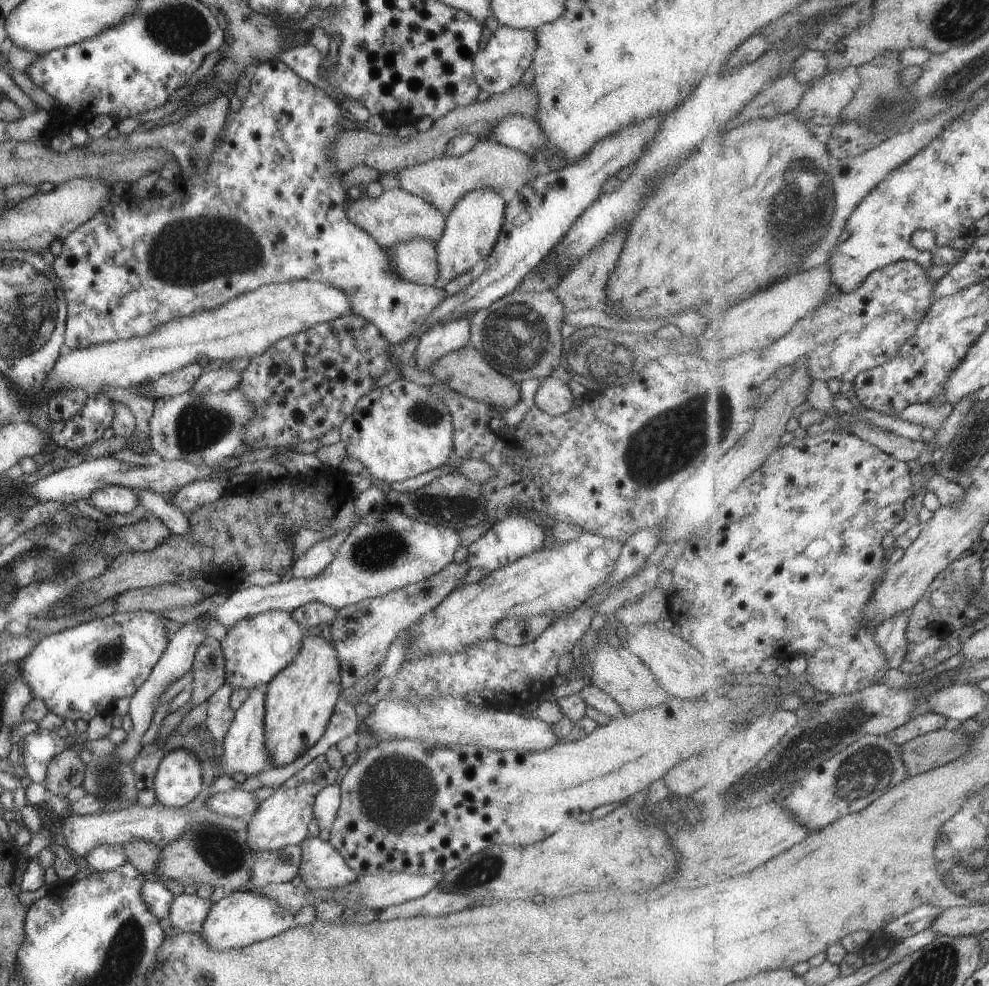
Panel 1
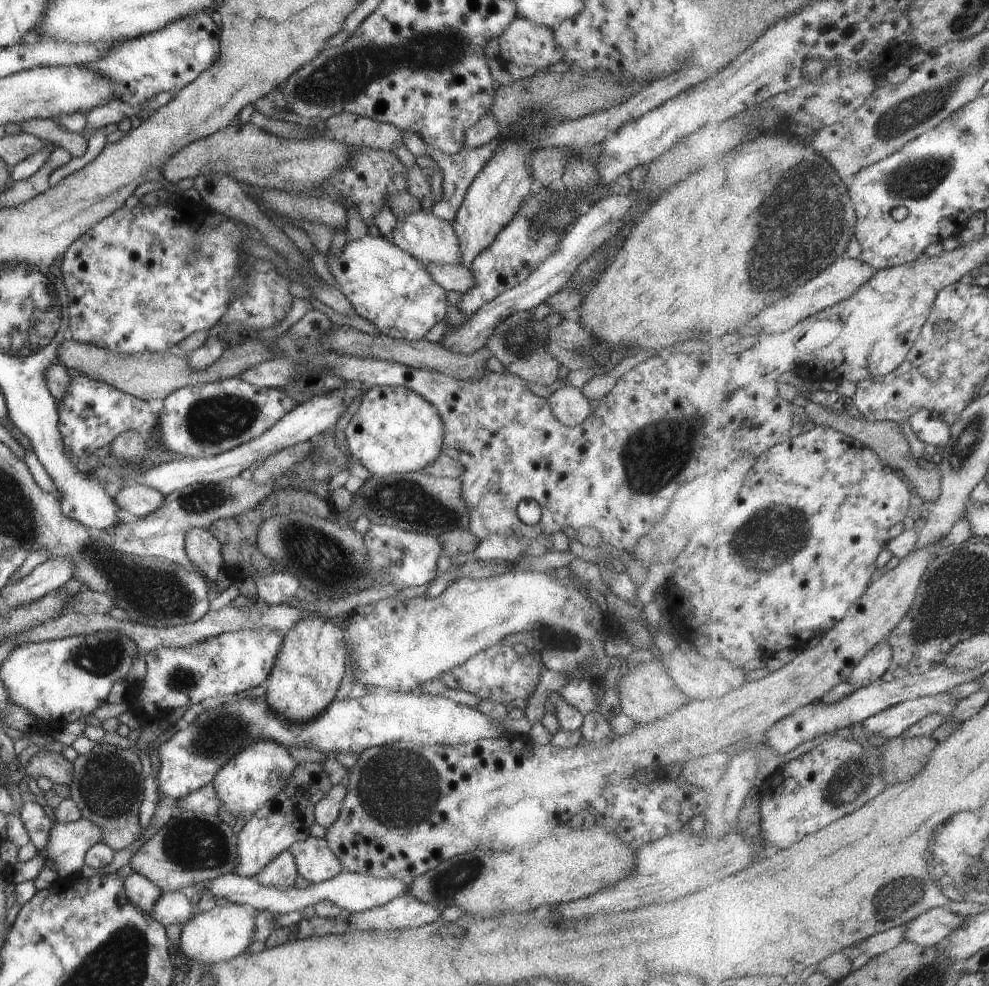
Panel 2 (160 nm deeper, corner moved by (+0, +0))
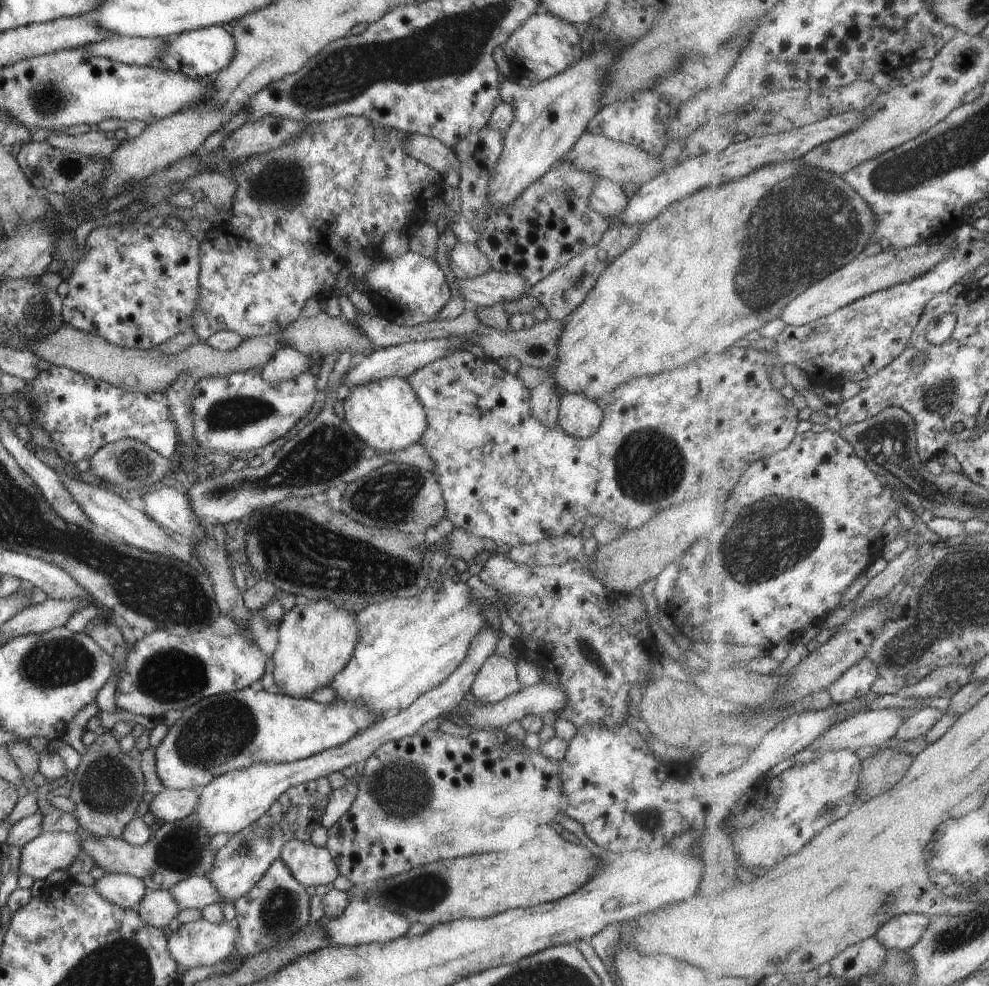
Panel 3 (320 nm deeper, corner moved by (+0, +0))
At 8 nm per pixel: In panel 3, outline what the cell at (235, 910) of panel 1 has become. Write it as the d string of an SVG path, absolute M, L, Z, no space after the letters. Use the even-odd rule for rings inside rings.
M203 917L190 923L181 924L177 930L166 937L167 950L176 964L185 969L225 961L231 949L235 948L238 932L233 922L223 920L220 923L207 922Z

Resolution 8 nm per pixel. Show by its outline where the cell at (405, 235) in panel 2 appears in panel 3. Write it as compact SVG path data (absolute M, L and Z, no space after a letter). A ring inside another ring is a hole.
M456 240L446 257L449 268L457 279L479 278L491 271L488 258L475 246L475 243L462 243Z

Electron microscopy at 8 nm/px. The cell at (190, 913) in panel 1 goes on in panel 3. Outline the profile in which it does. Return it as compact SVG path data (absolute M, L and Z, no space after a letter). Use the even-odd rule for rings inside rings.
M145 891L133 910L150 927L167 926L179 912L173 897L166 891Z

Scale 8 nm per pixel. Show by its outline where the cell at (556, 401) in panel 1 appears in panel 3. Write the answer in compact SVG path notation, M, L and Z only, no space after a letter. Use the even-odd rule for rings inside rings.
M565 393L558 397L558 428L578 439L591 436L600 425L602 410L582 393Z

